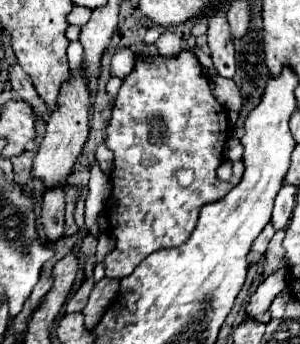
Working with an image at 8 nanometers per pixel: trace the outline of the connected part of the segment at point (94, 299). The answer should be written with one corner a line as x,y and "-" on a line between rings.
103,277
101,281
95,283
95,287
93,287
91,295
89,295
89,301
87,301
85,309
83,309
85,325
89,325
89,327
97,325
97,321
103,317
105,309
109,307
109,303
117,295
117,291
119,291
119,279

